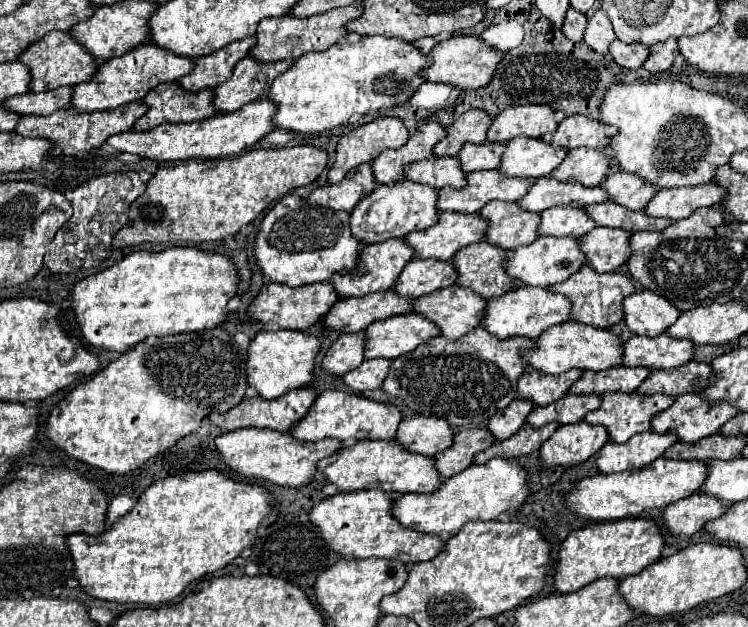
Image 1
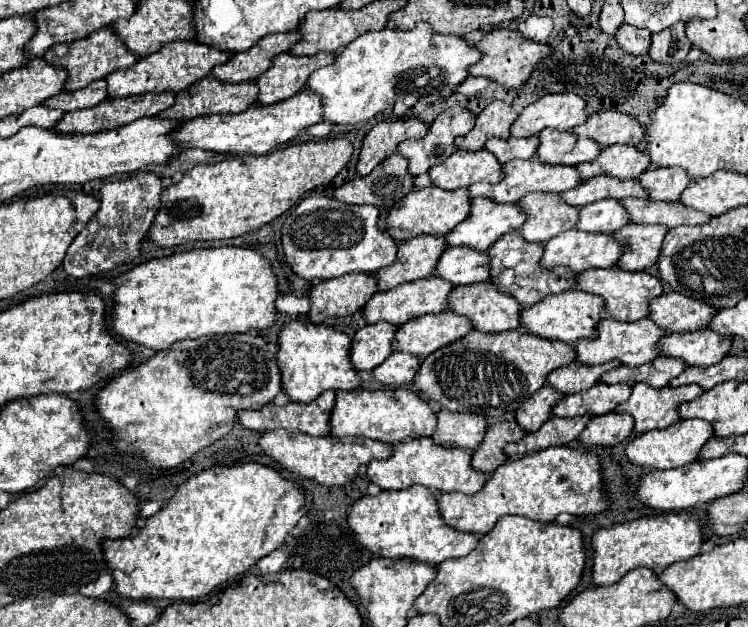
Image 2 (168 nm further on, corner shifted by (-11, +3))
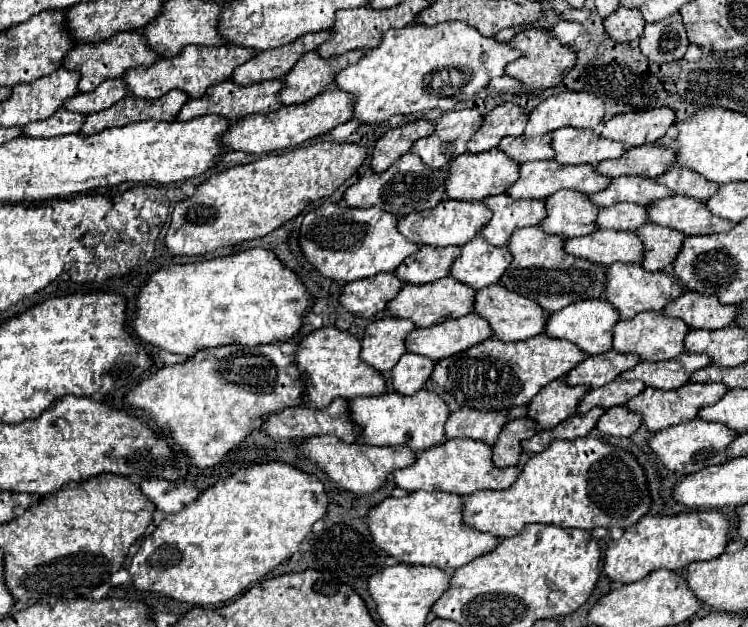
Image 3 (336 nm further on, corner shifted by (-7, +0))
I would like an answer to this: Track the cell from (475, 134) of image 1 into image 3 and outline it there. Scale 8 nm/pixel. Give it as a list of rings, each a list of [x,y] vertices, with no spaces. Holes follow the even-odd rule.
[[[503,103],[485,115],[483,125],[469,141],[469,153],[485,153],[495,149],[503,137],[521,137],[529,115],[525,109],[513,103]]]

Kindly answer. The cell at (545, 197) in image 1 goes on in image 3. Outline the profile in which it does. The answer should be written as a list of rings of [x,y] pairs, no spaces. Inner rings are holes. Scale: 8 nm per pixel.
[[[627,175],[627,177],[613,179],[607,189],[603,189],[595,195],[589,195],[589,199],[591,199],[591,203],[595,203],[599,207],[611,207],[621,201],[651,205],[651,203],[671,197],[671,195],[675,195],[675,193],[651,177]]]

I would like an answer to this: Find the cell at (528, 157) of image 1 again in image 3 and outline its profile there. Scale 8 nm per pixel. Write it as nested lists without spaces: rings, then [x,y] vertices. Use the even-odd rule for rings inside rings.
[[[557,129],[553,133],[553,147],[555,147],[555,161],[563,165],[581,165],[581,163],[601,163],[605,159],[621,157],[627,147],[601,137],[597,131],[583,131],[583,129]]]

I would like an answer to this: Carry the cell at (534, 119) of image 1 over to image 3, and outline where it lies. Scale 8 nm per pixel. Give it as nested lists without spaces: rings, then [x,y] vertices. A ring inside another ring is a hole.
[[[567,91],[539,103],[529,113],[529,123],[523,137],[537,137],[561,129],[565,125],[577,129],[595,129],[603,123],[605,103],[585,91]]]

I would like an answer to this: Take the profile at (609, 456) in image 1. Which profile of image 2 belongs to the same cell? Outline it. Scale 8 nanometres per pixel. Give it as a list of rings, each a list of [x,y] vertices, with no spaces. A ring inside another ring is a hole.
[[[683,420],[683,422],[677,422],[669,428],[663,428],[663,430],[649,430],[645,434],[639,434],[635,436],[627,448],[625,448],[625,456],[631,464],[635,466],[643,466],[643,468],[679,468],[679,466],[685,466],[693,460],[699,458],[699,450],[701,446],[713,436],[713,430],[707,422],[703,420]]]

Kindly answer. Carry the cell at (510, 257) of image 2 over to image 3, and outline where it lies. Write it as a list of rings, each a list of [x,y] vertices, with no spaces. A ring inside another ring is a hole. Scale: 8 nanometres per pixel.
[[[541,225],[525,227],[513,233],[509,241],[513,263],[503,273],[501,283],[533,301],[537,301],[547,313],[555,313],[575,301],[583,299],[599,299],[605,291],[605,267],[599,263],[591,263],[581,257],[573,257],[565,253],[565,237],[549,235],[541,229]]]

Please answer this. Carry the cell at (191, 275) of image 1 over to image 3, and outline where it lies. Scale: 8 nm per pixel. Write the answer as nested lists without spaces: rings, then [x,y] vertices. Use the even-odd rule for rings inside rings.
[[[247,249],[229,257],[215,257],[189,265],[173,265],[151,275],[137,295],[133,329],[143,343],[155,345],[163,351],[193,357],[199,349],[219,345],[263,345],[289,341],[301,329],[303,317],[307,311],[311,311],[311,307],[313,295],[293,269],[285,267],[273,251]]]

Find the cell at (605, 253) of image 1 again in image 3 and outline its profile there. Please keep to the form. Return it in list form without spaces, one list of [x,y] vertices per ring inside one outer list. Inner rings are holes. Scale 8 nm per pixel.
[[[647,223],[639,227],[637,233],[639,237],[643,237],[643,243],[645,243],[645,259],[641,265],[647,271],[661,271],[669,267],[679,255],[683,239],[685,239],[681,231],[655,225],[655,223]]]

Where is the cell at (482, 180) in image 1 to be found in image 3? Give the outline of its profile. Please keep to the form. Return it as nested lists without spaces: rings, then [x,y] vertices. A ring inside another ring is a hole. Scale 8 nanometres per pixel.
[[[529,161],[521,165],[521,177],[515,185],[511,185],[509,195],[513,195],[515,199],[545,199],[561,189],[573,189],[585,195],[603,191],[605,187],[609,187],[611,179],[597,173],[595,165],[559,165],[557,161]]]

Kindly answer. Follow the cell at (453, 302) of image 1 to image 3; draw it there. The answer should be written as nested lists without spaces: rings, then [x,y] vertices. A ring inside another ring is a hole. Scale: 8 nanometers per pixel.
[[[501,283],[477,291],[475,299],[477,299],[475,313],[489,321],[495,337],[501,341],[525,341],[525,339],[531,339],[535,335],[545,333],[545,323],[547,323],[549,315],[543,311],[543,307],[539,303],[515,293],[515,291],[505,289]]]

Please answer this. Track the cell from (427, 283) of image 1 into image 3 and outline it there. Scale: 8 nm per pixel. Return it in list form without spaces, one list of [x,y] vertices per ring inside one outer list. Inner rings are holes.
[[[477,237],[463,245],[461,257],[451,267],[451,275],[473,289],[483,289],[495,285],[511,261],[513,255],[507,247],[487,245],[483,237]]]

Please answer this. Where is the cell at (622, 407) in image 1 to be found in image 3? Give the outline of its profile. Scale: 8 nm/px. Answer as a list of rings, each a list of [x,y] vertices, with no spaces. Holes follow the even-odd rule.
[[[687,383],[679,389],[673,391],[663,391],[663,389],[653,389],[647,387],[639,397],[633,397],[627,407],[631,411],[637,411],[643,415],[643,425],[655,433],[661,429],[667,429],[671,425],[679,425],[685,421],[691,421],[697,417],[699,409],[707,407],[707,405],[715,405],[723,395],[727,393],[727,387],[723,383]]]

